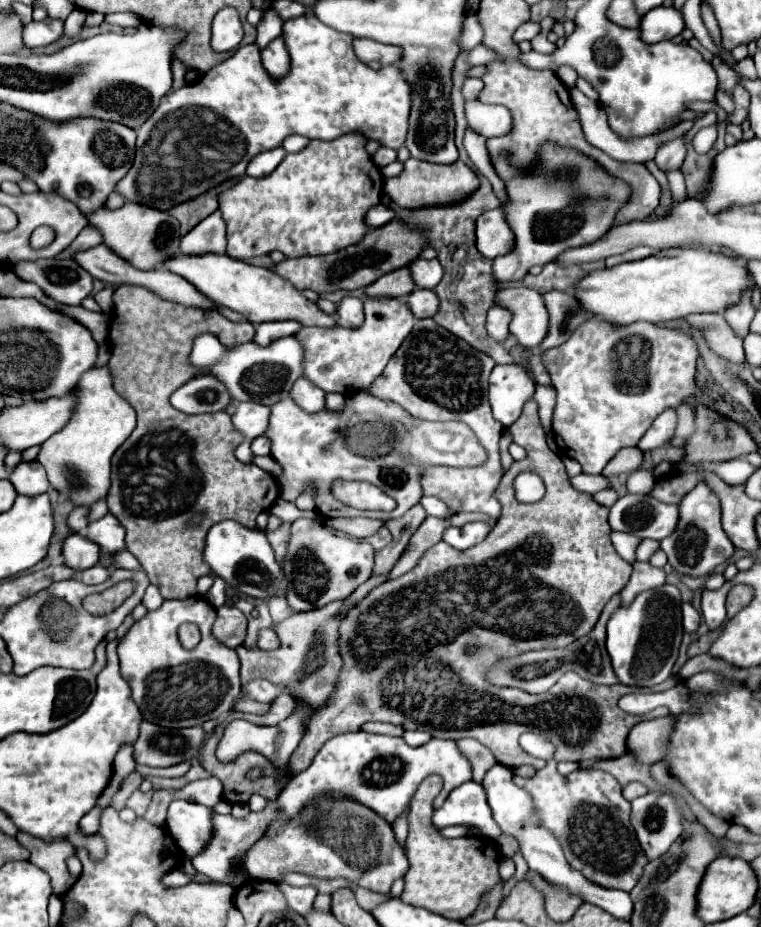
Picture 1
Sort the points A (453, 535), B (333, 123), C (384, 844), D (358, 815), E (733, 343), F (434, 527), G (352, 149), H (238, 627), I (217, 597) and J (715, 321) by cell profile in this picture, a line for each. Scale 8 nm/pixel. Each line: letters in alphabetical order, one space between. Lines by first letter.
A
B
C D
E J
F
G
H
I

